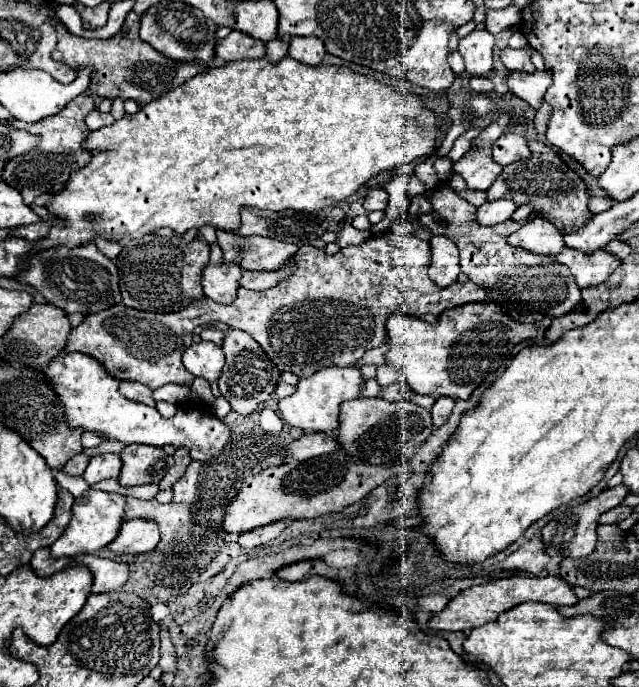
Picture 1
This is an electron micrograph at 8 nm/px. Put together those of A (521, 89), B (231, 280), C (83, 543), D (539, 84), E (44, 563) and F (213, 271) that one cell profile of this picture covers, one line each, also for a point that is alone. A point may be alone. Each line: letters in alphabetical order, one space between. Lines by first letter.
A D
B F
C
E

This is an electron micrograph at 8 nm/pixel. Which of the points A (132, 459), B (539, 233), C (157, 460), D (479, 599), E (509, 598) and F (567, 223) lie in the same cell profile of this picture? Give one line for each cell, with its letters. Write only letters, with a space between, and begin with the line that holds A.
A C
B
D E
F

